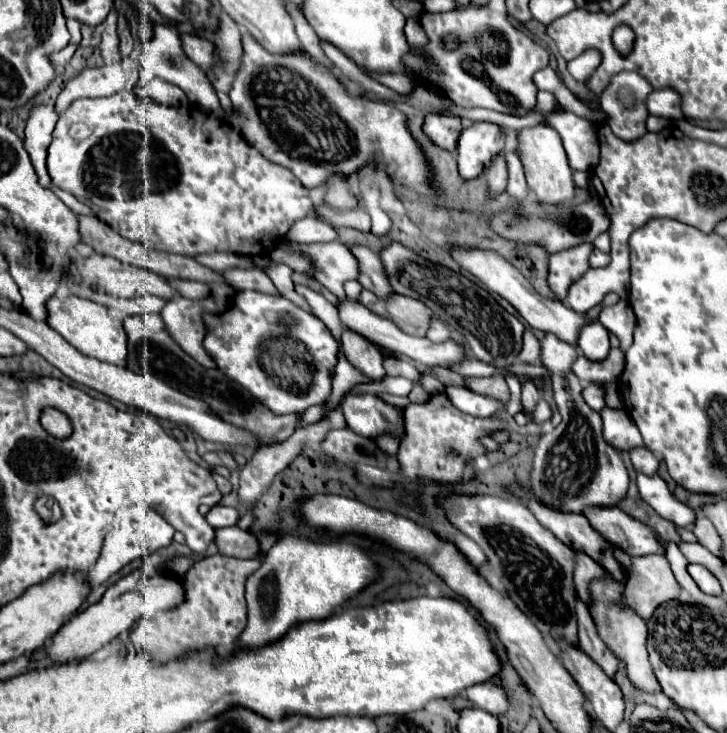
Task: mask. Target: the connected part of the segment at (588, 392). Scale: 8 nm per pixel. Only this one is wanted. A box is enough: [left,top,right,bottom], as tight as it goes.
[584,383,606,411]

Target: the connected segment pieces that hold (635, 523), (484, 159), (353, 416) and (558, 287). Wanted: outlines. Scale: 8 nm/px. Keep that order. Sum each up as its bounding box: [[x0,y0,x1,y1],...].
[[584,505,664,555],[458,123,504,181],[342,395,404,437],[548,243,592,299]]

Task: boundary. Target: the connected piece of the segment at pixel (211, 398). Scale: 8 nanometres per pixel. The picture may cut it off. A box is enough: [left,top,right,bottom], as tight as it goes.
[124,315,302,443]

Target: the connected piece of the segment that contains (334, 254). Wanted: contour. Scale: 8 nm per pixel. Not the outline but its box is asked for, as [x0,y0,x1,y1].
[288,241,360,299]

